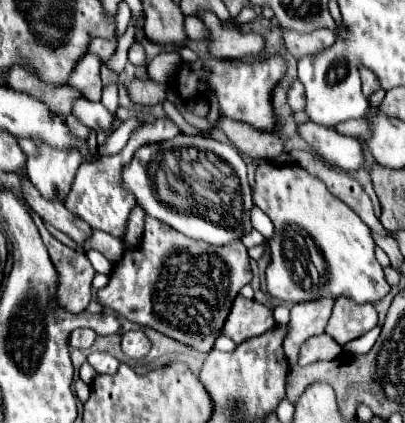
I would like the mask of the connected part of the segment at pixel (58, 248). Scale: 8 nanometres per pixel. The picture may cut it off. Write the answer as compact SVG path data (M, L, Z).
M33 213L33 219L39 225L37 229L39 229L43 243L51 255L51 261L59 273L59 289L57 289L59 305L69 309L71 313L85 311L91 301L91 281L95 277L93 265L89 263L89 259L83 251L69 249L61 241L57 241L45 229L45 225L37 213Z

